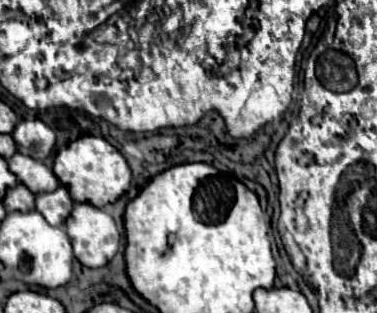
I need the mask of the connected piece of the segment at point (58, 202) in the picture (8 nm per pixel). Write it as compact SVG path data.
M59 186L55 192L49 194L37 194L37 210L45 216L45 220L51 226L63 228L71 208L73 208L73 200L69 198L65 186Z

